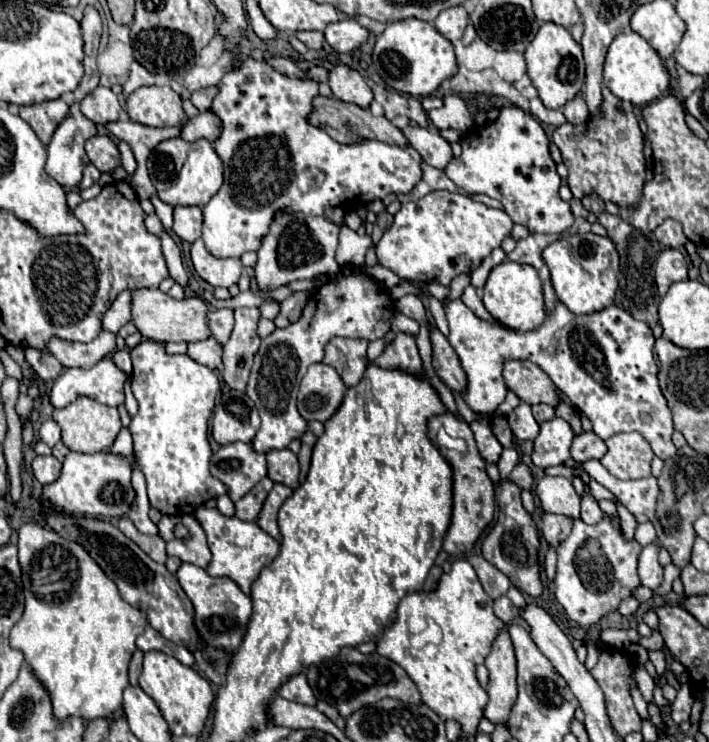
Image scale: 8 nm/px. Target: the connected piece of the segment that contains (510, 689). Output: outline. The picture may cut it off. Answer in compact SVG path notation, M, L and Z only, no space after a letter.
M506 628L494 640L492 652L488 654L484 664L490 674L490 684L488 684L490 700L484 708L484 716L492 724L506 724L508 714L516 704L516 696L518 696L516 658Z

